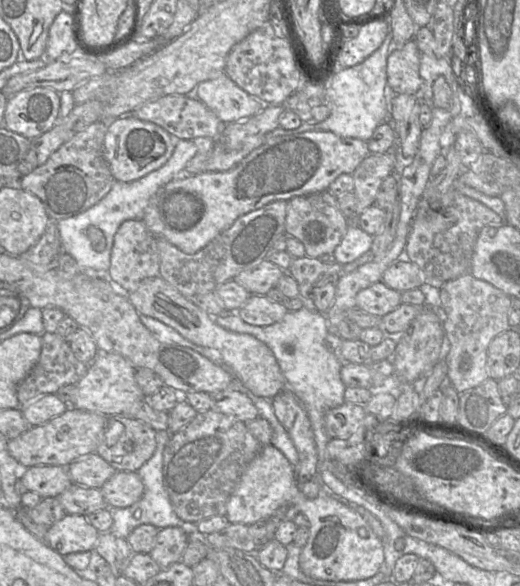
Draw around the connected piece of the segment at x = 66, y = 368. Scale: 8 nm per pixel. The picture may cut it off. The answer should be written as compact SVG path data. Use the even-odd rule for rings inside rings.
M44 332L41 340L42 348L39 360L17 389L20 406L24 406L42 395L56 394L63 386L75 385L85 376L89 366L75 357L69 343L58 334Z

